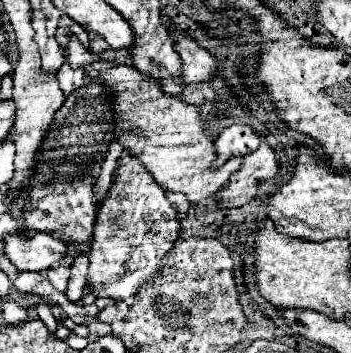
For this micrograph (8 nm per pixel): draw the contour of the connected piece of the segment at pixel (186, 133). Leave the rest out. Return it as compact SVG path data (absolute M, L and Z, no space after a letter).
M71 36L69 44L67 44L67 62L71 68L83 68L85 76L89 80L95 80L103 86L107 86L111 102L113 102L113 120L115 120L115 128L113 128L113 140L121 142L121 146L131 154L137 156L141 160L141 164L153 174L155 182L163 188L167 188L169 192L181 192L187 196L189 202L199 202L205 196L213 196L221 186L227 184L229 176L241 166L243 158L231 158L225 166L221 166L219 170L211 170L211 162L215 160L215 144L213 140L209 140L209 136L205 134L203 126L205 122L199 120L199 112L195 106L181 102L177 96L169 96L165 94L159 84L147 76L141 76L133 66L127 64L109 64L103 58L99 58L97 54L91 54L87 48L83 48L83 44Z

